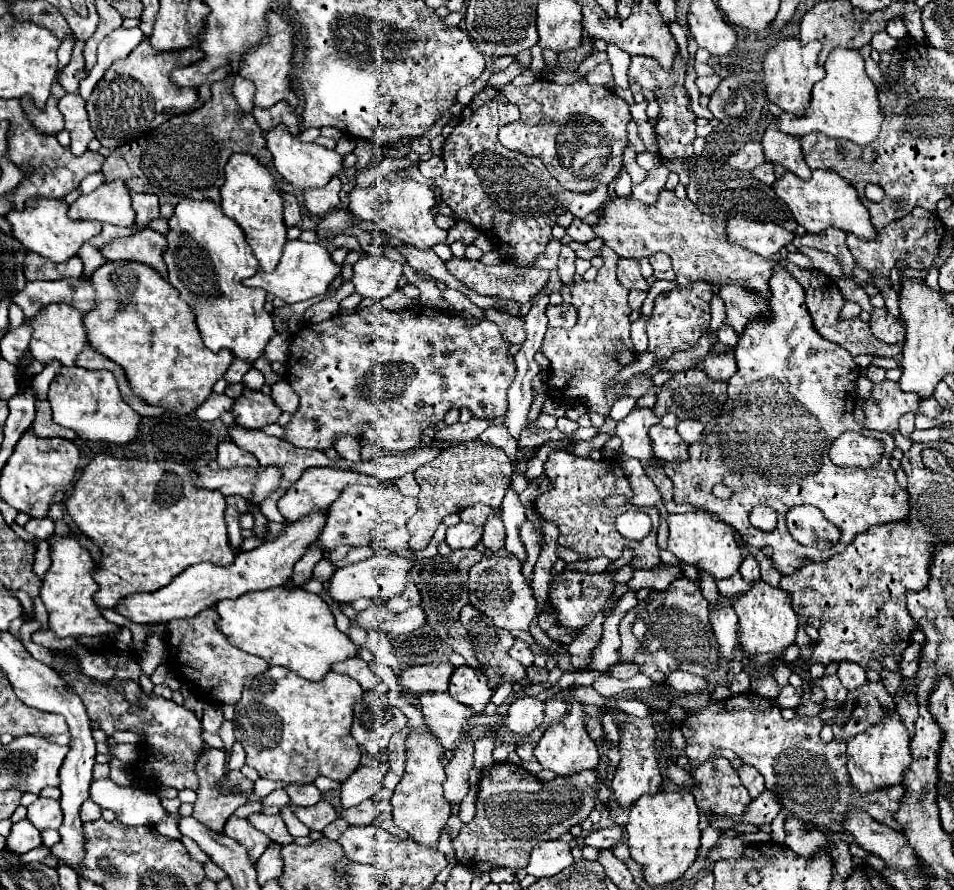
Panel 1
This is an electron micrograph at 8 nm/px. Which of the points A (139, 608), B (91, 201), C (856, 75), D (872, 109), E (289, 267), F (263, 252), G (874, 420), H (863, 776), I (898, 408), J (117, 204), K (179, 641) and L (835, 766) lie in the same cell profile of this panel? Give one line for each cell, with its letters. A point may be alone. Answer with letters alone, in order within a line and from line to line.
A
B J
C D
E
F
G I
H
K
L

